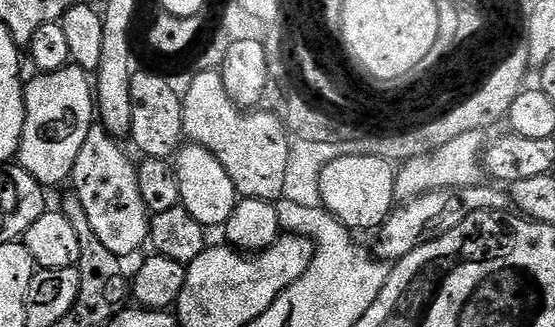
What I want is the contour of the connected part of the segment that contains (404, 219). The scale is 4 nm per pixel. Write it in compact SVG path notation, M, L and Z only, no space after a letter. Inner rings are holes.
M477 184L455 190L434 190L430 194L420 194L417 198L409 198L403 204L397 205L378 227L380 239L376 242L375 257L381 263L395 264L410 252L414 252L414 248L450 232L450 228L458 228L458 224L462 224L462 220L470 214L503 211L503 206L506 206L505 195L500 195L495 185L484 185Z

